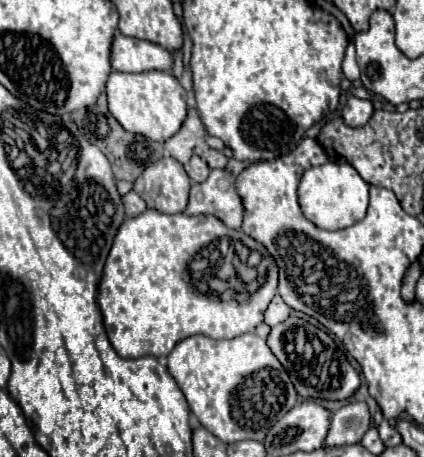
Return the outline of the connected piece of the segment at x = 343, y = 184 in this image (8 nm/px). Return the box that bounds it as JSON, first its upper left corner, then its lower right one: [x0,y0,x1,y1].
[298,162,368,230]

